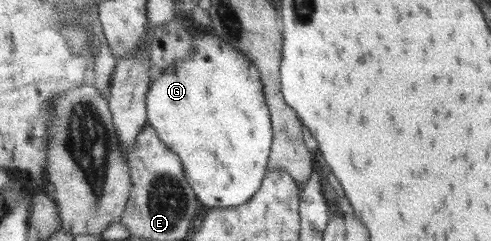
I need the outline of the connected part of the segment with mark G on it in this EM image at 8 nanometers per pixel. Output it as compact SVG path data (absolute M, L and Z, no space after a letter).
M196 24L189 31L194 35L193 47L195 47L193 52L189 54L189 58L177 62L175 66L169 66L167 71L163 72L159 78L152 80L151 88L149 88L149 93L147 94L148 124L155 127L159 133L159 139L162 139L163 143L166 143L167 147L171 148L171 151L174 151L181 157L186 168L187 179L190 180L191 187L194 188L194 192L202 204L211 208L242 206L251 201L255 194L259 193L263 180L270 172L268 163L271 159L270 153L272 143L274 142L274 123L271 121L270 107L266 100L265 84L263 84L261 72L259 72L257 64L253 62L253 58L247 56L241 50L237 50L235 46L231 46L231 43L223 40L212 30L212 27L202 28Z

